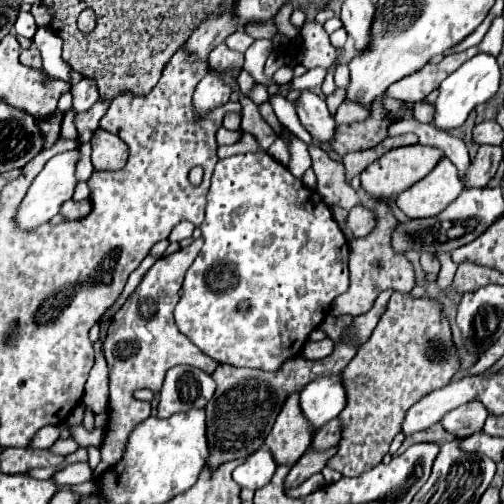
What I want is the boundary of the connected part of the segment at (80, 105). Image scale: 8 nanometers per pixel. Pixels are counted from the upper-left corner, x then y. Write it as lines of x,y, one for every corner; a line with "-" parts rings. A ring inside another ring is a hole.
84,77
80,83
72,87
72,97
74,97
74,109
78,113
84,113
98,101
100,95
98,95
98,87
94,85
94,81

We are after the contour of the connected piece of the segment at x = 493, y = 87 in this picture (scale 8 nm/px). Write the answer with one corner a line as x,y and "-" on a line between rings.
486,53
474,55
470,61
466,61
460,69
456,69
452,75
448,75
442,81
442,85
438,89
440,91
438,99
434,101
432,125
440,131
450,131
450,129
456,129
456,127
464,125
470,111
476,105
486,103
498,91
498,83
500,83
500,67
498,67
496,57
490,57

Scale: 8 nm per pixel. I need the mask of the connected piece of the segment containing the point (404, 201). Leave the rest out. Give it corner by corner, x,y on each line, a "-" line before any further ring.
444,157
426,179
420,179
414,187
402,191
396,205
410,219
434,217
442,213
462,189
464,185
458,179
458,169
448,157

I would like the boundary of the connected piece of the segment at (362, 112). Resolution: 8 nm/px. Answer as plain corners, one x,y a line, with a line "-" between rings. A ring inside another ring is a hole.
342,103
336,111
336,125
342,125
342,123
350,123
350,121
362,121
362,117
368,117
368,109
358,109
358,105
346,105

